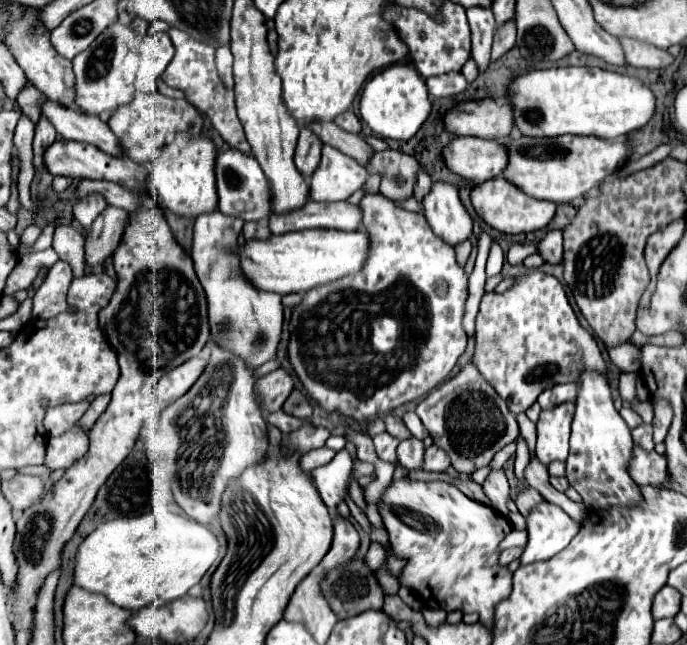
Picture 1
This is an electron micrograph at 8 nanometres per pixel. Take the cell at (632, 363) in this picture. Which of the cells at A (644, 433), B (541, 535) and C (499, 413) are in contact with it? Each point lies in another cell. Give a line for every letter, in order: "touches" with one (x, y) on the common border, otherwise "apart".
A: apart
B: apart
C: apart

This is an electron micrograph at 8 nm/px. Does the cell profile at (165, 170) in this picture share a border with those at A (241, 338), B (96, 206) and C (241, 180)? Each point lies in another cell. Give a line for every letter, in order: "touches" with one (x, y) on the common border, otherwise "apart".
A: touches (206, 213)
B: apart
C: touches (215, 180)

